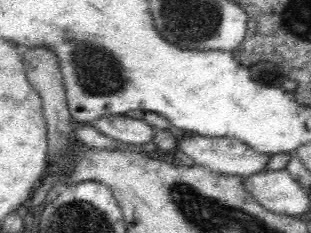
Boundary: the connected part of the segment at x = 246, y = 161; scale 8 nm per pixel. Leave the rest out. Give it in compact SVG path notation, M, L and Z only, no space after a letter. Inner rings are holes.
M192 133L185 135L184 138L179 138L177 148L181 149L186 156L190 156L195 165L209 168L215 173L240 175L243 178L262 171L270 158L268 154L260 154L258 151L252 150L252 147L236 137L205 137Z

